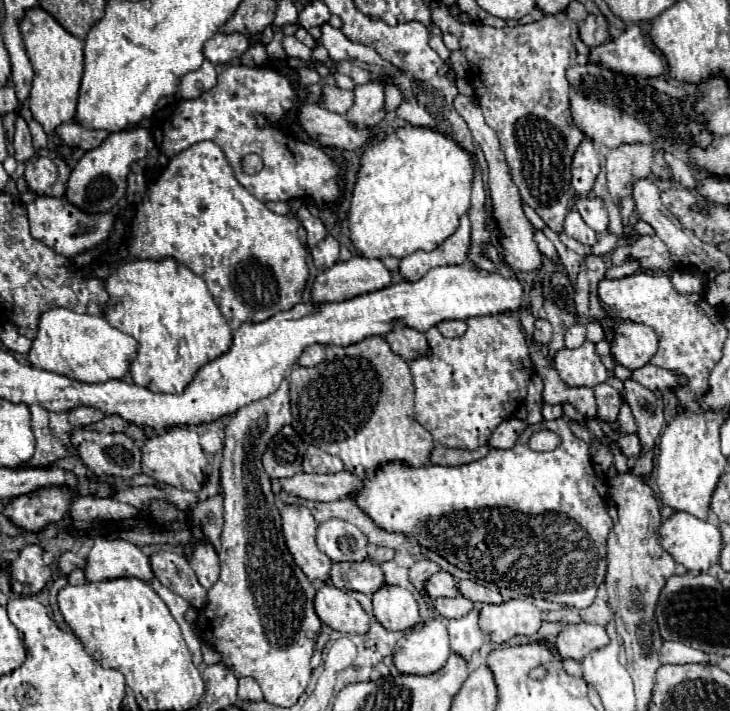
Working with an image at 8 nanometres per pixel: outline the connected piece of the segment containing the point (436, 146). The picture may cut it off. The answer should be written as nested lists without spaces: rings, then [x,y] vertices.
[[[400,126],[376,144],[368,144],[360,158],[360,170],[348,210],[348,228],[354,246],[364,258],[404,258],[416,250],[432,252],[458,228],[460,216],[470,210],[474,180],[474,156],[440,130],[424,126]]]

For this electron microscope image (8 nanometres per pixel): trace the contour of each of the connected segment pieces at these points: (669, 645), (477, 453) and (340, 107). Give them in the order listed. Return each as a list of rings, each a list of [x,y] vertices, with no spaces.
[[[662,642],[660,662],[662,664],[692,664],[692,662],[708,662],[708,656],[682,642]]]
[[[436,446],[430,454],[430,462],[432,464],[440,464],[440,466],[460,466],[460,464],[468,464],[474,460],[480,460],[488,454],[490,446],[480,446],[478,450],[458,450],[458,448],[444,448],[444,446]]]
[[[330,84],[322,86],[322,102],[320,102],[322,108],[328,108],[330,112],[336,112],[336,114],[346,114],[352,102],[354,102],[352,92],[340,90],[338,86],[330,86]]]

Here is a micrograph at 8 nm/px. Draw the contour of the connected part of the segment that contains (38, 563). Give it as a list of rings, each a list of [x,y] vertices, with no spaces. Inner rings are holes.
[[[30,544],[20,550],[18,558],[10,562],[12,590],[20,596],[38,594],[50,580],[52,570],[42,562],[42,548]]]

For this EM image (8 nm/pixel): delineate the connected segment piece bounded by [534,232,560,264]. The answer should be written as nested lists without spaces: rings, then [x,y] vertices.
[[[536,232],[534,240],[538,242],[538,248],[540,248],[540,252],[542,252],[544,256],[548,256],[554,264],[558,264],[558,262],[560,262],[560,258],[558,258],[558,250],[554,248],[554,244],[552,244],[552,242],[542,234],[542,232]]]

